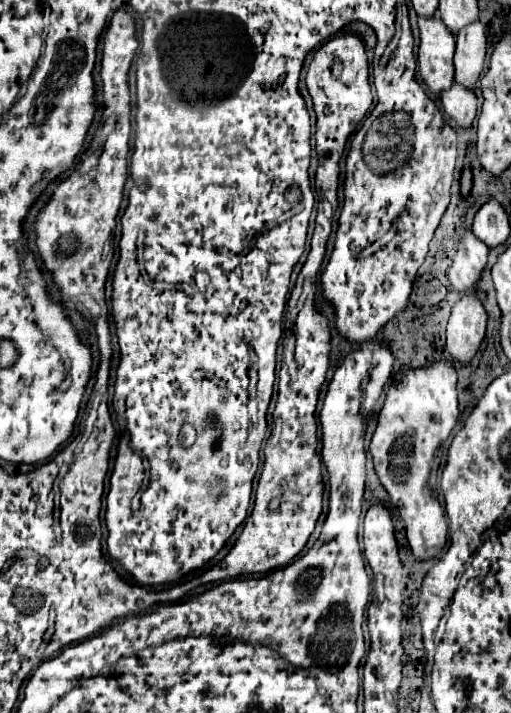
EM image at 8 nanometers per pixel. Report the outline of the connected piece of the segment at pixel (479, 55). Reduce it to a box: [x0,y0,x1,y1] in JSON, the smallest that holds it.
[456,21,486,89]

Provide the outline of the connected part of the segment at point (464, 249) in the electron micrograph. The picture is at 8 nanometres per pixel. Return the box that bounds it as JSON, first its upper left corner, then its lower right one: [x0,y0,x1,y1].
[448,231,488,293]

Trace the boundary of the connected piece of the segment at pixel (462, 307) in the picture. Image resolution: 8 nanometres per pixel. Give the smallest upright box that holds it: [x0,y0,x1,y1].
[446,293,486,363]

